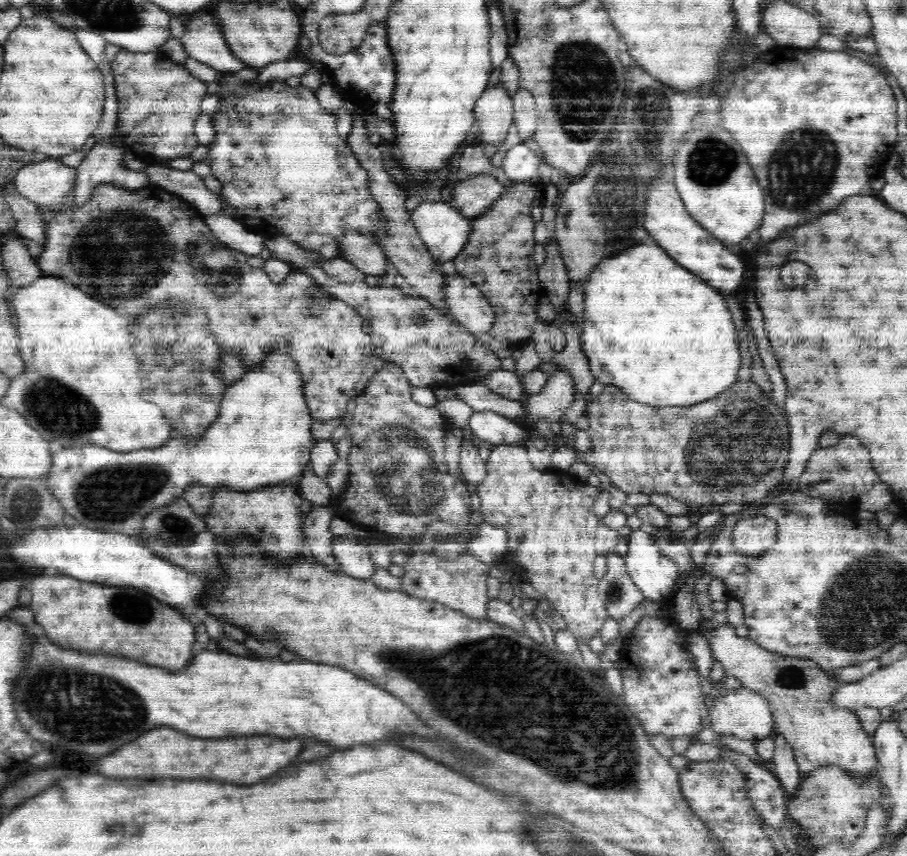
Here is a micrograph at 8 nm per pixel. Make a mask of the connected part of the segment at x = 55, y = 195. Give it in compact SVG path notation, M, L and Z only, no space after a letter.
M41 157L39 161L18 170L13 182L22 196L36 206L40 206L40 208L46 208L46 216L54 216L54 212L58 212L62 208L64 198L68 196L68 192L73 189L74 193L76 169L64 166L58 159L52 160L47 157Z

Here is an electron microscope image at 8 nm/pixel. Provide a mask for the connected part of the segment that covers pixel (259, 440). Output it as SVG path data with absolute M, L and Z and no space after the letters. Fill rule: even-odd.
M274 346L272 352L268 354L268 358L264 362L260 362L258 366L254 366L252 370L245 372L236 383L230 385L224 393L221 405L219 408L218 419L214 423L207 426L206 434L200 439L184 439L172 438L164 446L160 446L160 450L156 452L156 448L142 448L134 450L134 452L116 452L110 448L102 448L96 444L92 446L81 446L76 448L61 447L58 451L52 454L52 466L50 472L47 474L47 487L49 491L60 501L62 509L70 516L76 519L78 524L88 526L90 529L96 531L123 533L124 535L132 536L132 534L140 534L143 529L144 519L155 512L155 509L162 509L163 507L170 507L177 499L184 497L184 490L190 484L203 484L209 490L216 490L216 488L234 488L236 492L250 492L254 488L266 488L272 485L293 485L294 480L306 470L310 462L310 450L312 450L313 439L310 434L310 426L312 426L311 412L309 411L307 401L304 398L302 388L301 376L296 366L296 363L283 352L283 346ZM156 462L160 466L160 470L166 476L156 476Z

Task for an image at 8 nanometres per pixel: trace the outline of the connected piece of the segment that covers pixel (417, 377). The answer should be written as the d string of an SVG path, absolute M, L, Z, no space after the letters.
M289 266L292 271L312 275L328 296L346 302L362 318L369 320L373 354L384 361L400 365L410 384L414 386L431 387L434 381L440 382L442 379L465 379L478 383L489 372L500 369L501 359L489 348L489 342L485 338L472 336L448 311L440 314L422 297L406 295L396 286L369 286L364 279L342 284L326 274L322 267Z

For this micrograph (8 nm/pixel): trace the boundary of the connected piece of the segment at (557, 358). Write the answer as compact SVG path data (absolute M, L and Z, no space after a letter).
M573 324L564 325L566 346L560 353L554 354L552 363L561 365L562 369L568 371L573 377L577 397L581 397L590 390L595 378L590 371L588 358L580 348L580 338L574 334L575 328Z

